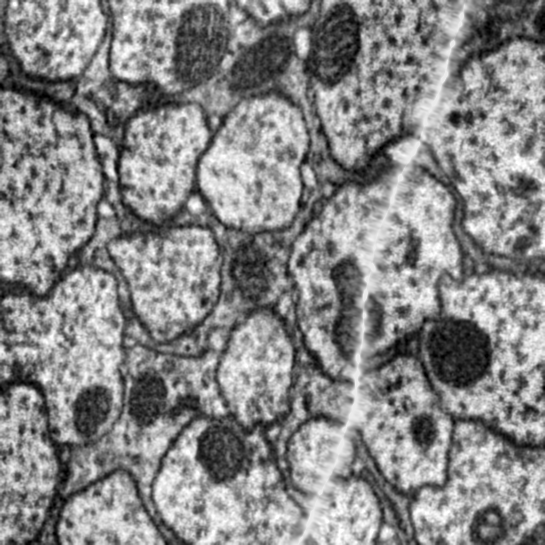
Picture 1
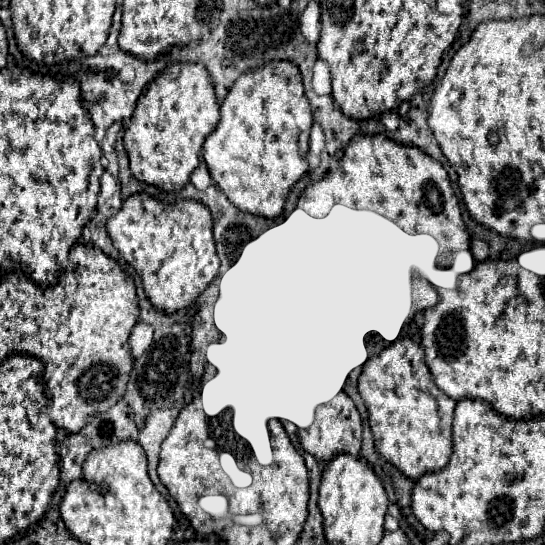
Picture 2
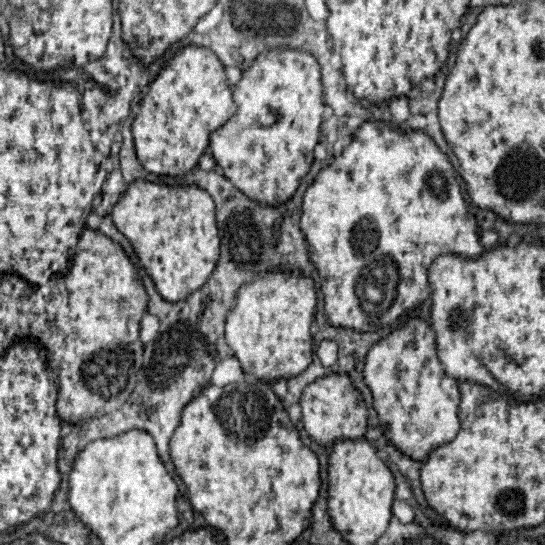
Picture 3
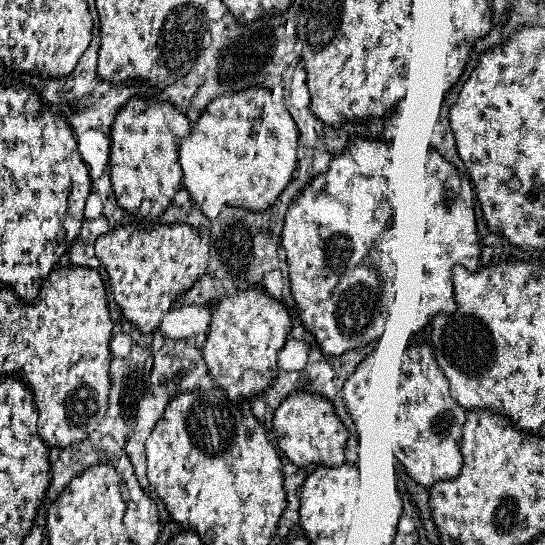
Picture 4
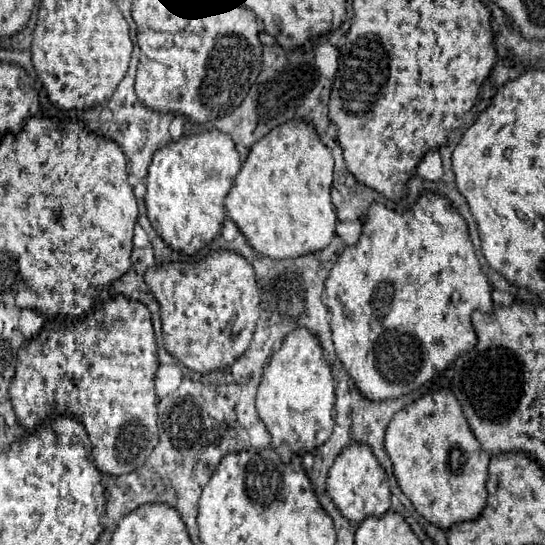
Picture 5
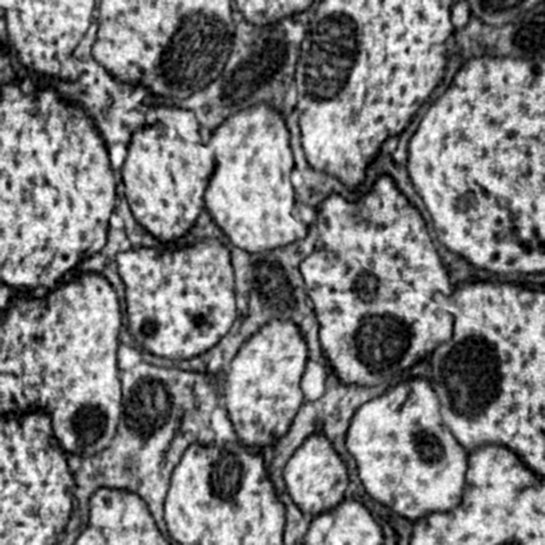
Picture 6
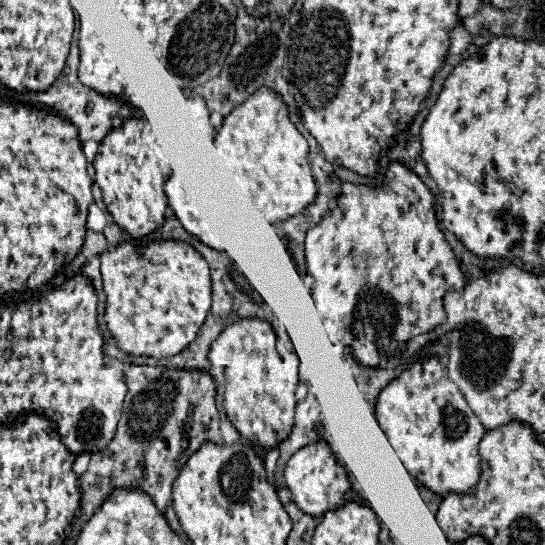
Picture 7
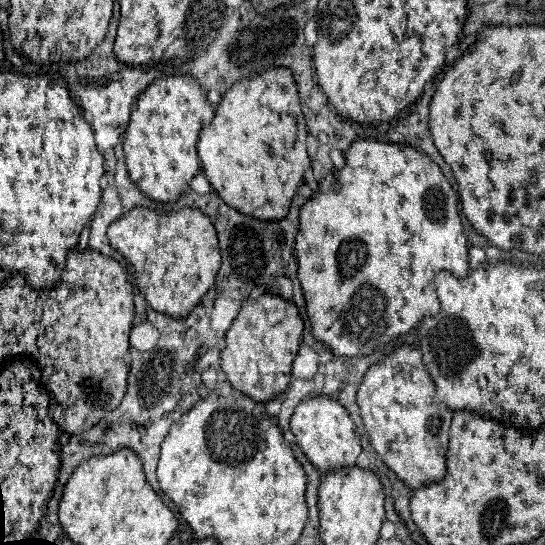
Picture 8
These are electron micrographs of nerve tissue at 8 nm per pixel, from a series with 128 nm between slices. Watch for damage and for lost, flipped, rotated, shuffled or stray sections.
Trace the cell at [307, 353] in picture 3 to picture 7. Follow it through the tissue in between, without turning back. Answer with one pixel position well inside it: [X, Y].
[261, 371]

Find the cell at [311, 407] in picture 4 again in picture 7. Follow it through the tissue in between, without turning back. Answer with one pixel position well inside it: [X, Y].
[317, 483]

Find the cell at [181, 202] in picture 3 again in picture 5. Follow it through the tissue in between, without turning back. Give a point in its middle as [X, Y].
[209, 309]

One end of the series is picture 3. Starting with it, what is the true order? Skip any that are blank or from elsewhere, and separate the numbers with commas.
3, 2, 8, 4, 1, 5, 6, 7

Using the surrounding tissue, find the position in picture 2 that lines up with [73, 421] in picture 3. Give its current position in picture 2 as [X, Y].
[68, 428]

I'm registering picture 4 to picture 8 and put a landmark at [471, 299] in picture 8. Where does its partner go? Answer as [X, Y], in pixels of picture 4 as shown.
[485, 290]

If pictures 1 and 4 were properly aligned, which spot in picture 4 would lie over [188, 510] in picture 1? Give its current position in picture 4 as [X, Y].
[177, 491]

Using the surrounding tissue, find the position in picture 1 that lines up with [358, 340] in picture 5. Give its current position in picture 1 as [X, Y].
[320, 322]

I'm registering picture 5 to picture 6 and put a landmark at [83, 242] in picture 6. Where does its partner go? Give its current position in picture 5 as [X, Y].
[109, 268]

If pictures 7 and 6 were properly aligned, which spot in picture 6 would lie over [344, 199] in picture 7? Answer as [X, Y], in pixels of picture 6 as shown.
[321, 222]

